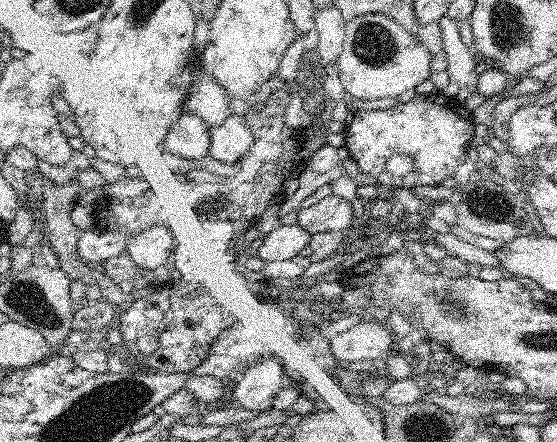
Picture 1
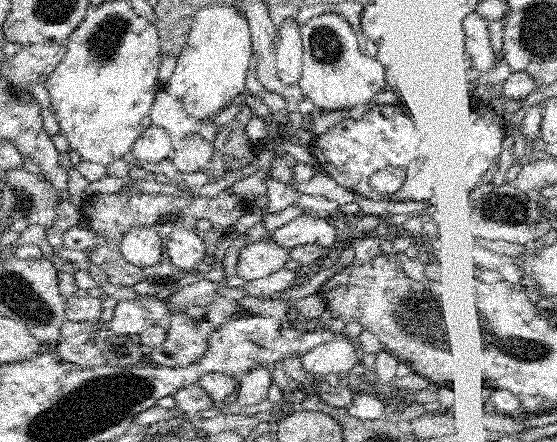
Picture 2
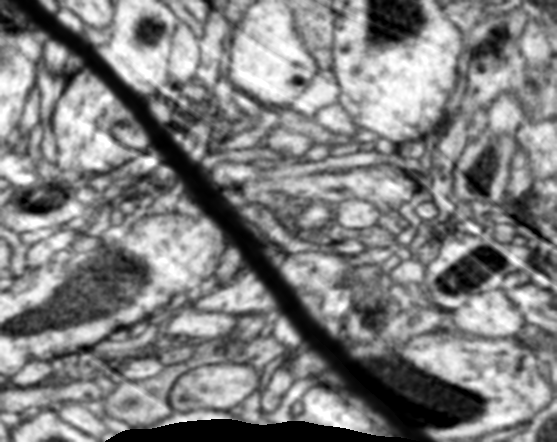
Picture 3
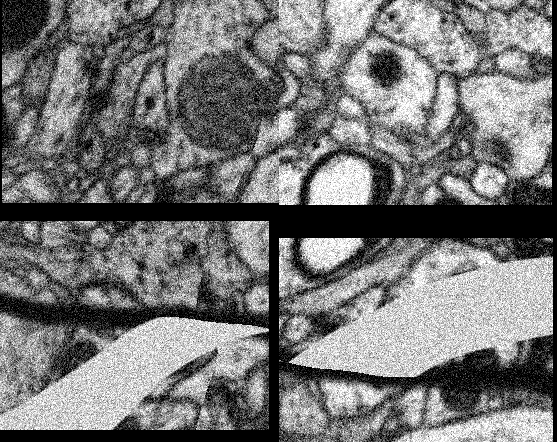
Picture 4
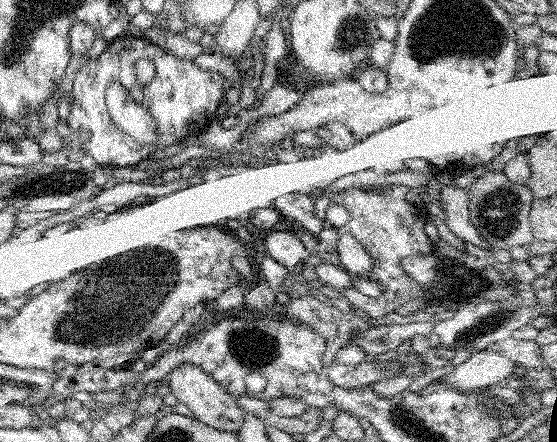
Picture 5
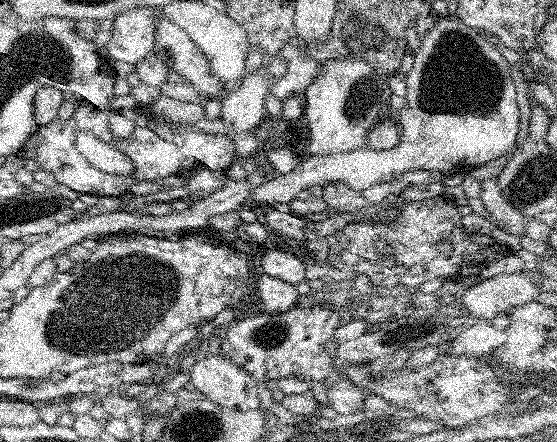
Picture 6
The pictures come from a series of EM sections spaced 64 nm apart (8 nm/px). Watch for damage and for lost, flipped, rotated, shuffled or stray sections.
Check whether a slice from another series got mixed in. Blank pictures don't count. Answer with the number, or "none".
4

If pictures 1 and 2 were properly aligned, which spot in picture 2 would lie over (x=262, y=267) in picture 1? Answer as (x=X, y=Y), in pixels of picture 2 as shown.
(x=244, y=283)

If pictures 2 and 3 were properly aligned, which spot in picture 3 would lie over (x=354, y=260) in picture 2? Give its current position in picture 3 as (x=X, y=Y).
(x=182, y=212)

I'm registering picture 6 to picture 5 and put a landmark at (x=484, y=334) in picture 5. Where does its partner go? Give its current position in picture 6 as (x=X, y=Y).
(x=512, y=300)

